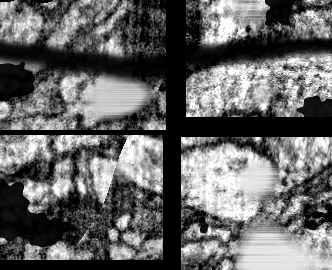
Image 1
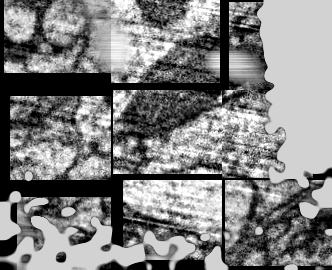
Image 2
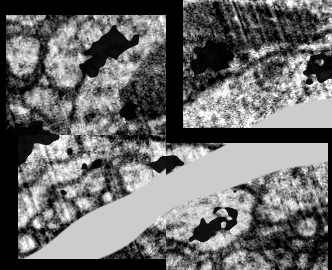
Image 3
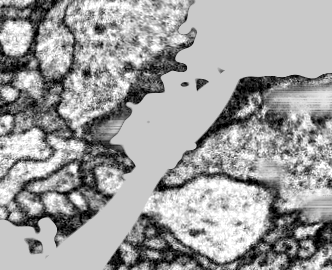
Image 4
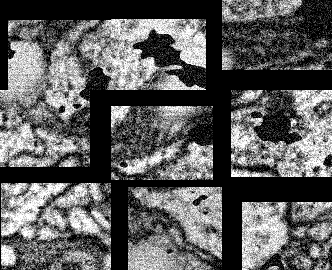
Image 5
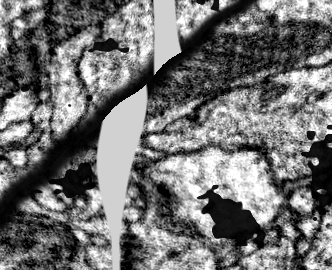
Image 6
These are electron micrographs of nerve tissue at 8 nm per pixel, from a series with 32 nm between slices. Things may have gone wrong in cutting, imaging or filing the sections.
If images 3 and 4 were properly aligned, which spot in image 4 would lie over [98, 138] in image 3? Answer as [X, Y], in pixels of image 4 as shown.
[72, 142]

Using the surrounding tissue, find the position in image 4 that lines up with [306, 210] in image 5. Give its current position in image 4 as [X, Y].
[297, 197]

